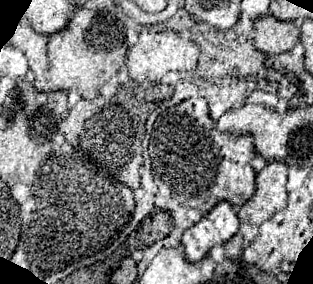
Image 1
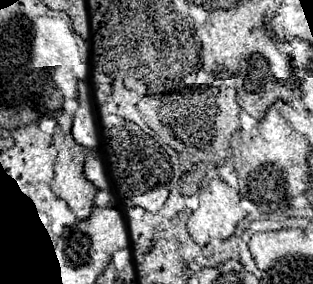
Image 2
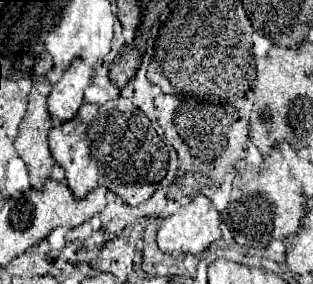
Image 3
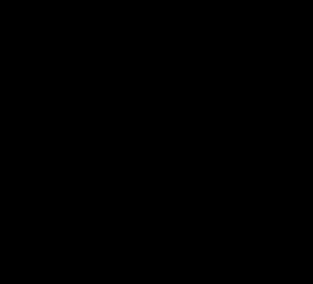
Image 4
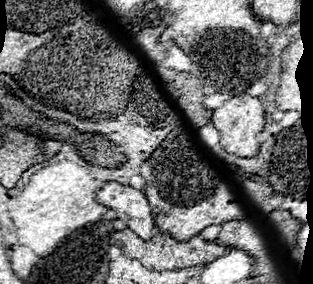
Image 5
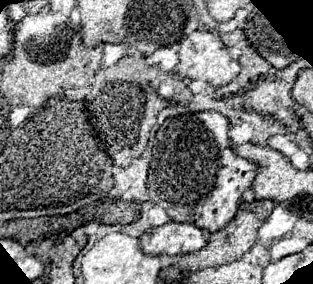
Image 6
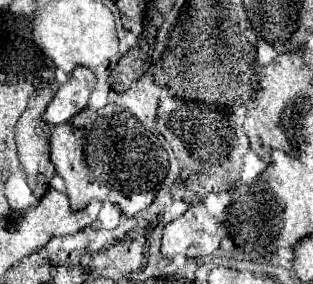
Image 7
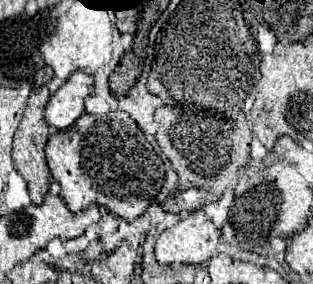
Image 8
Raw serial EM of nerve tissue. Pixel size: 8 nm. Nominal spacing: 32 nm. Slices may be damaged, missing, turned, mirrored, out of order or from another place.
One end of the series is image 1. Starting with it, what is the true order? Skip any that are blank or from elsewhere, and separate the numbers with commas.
1, 2, 3, 8, 6, 7, 5

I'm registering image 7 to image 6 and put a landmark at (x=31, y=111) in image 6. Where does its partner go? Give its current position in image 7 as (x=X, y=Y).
(x=259, y=63)

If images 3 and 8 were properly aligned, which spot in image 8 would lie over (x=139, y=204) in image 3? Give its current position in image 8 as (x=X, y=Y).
(x=134, y=216)

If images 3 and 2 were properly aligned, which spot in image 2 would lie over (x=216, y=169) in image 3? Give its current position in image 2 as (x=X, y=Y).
(x=217, y=153)

